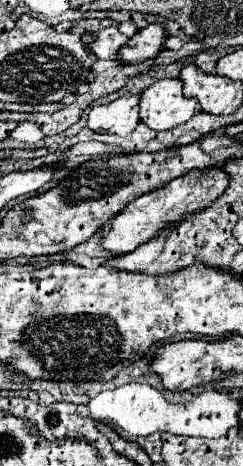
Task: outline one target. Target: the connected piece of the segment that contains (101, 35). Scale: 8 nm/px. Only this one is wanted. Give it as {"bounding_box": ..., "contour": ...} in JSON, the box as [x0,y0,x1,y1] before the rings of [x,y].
{"bounding_box":[89,26,127,60],"contour":[[[115,26],[101,28],[95,32],[95,40],[89,44],[91,52],[101,60],[117,60],[119,48],[127,42],[127,36],[123,36]]]}

